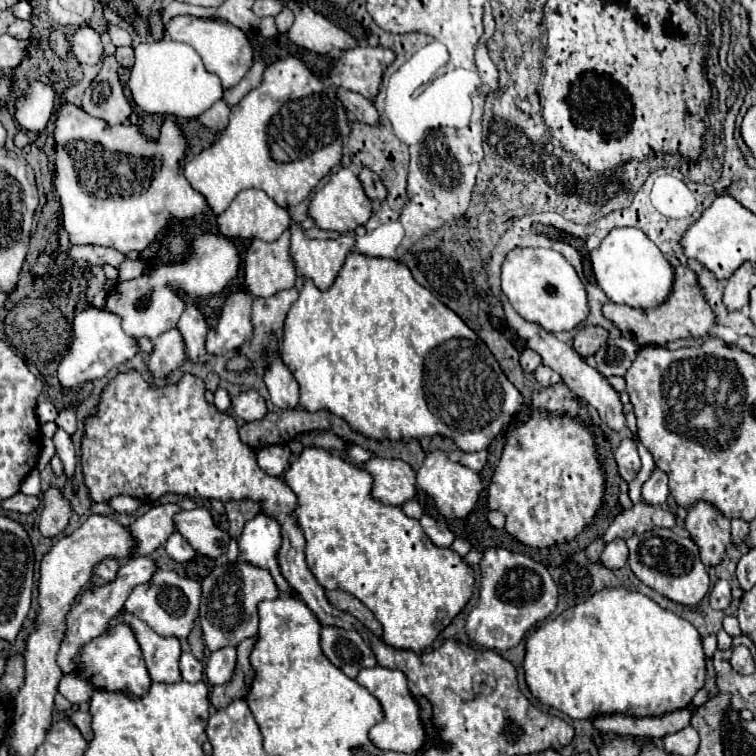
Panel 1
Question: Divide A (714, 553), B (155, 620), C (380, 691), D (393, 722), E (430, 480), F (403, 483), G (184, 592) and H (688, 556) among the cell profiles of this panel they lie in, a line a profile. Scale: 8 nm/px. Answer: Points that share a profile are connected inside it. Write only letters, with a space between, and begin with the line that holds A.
A
B G
C D
E
F
H

